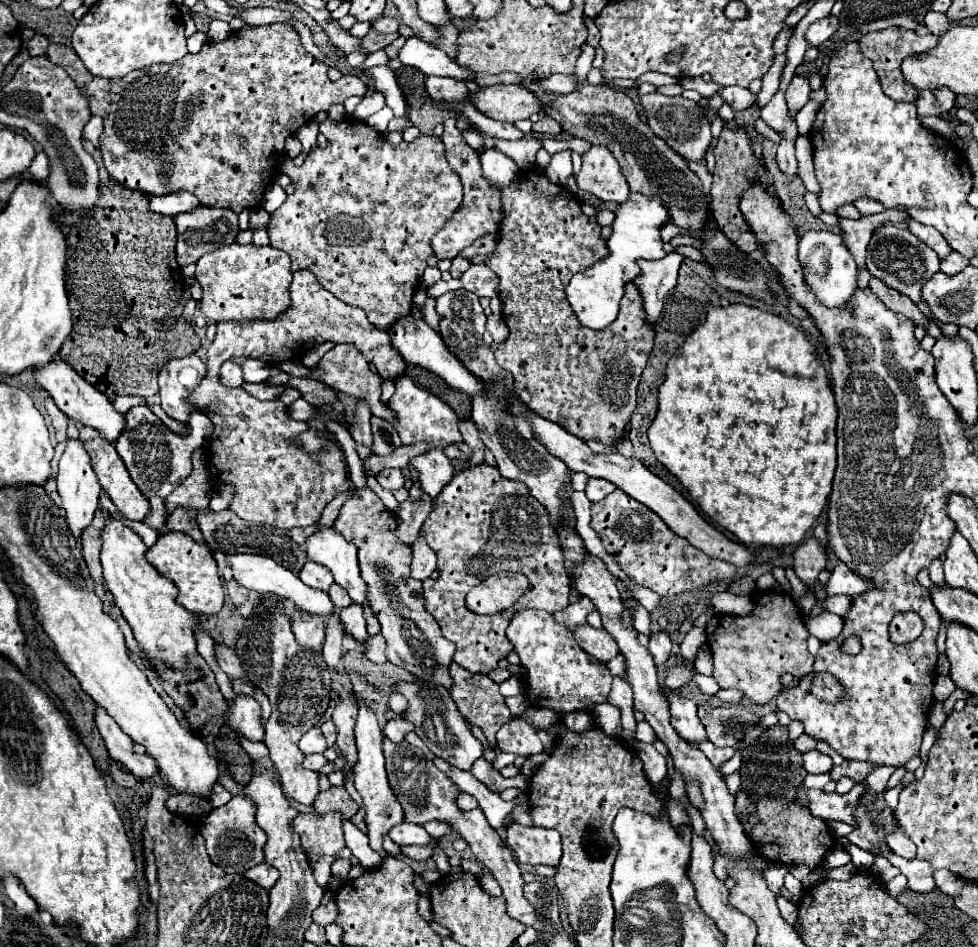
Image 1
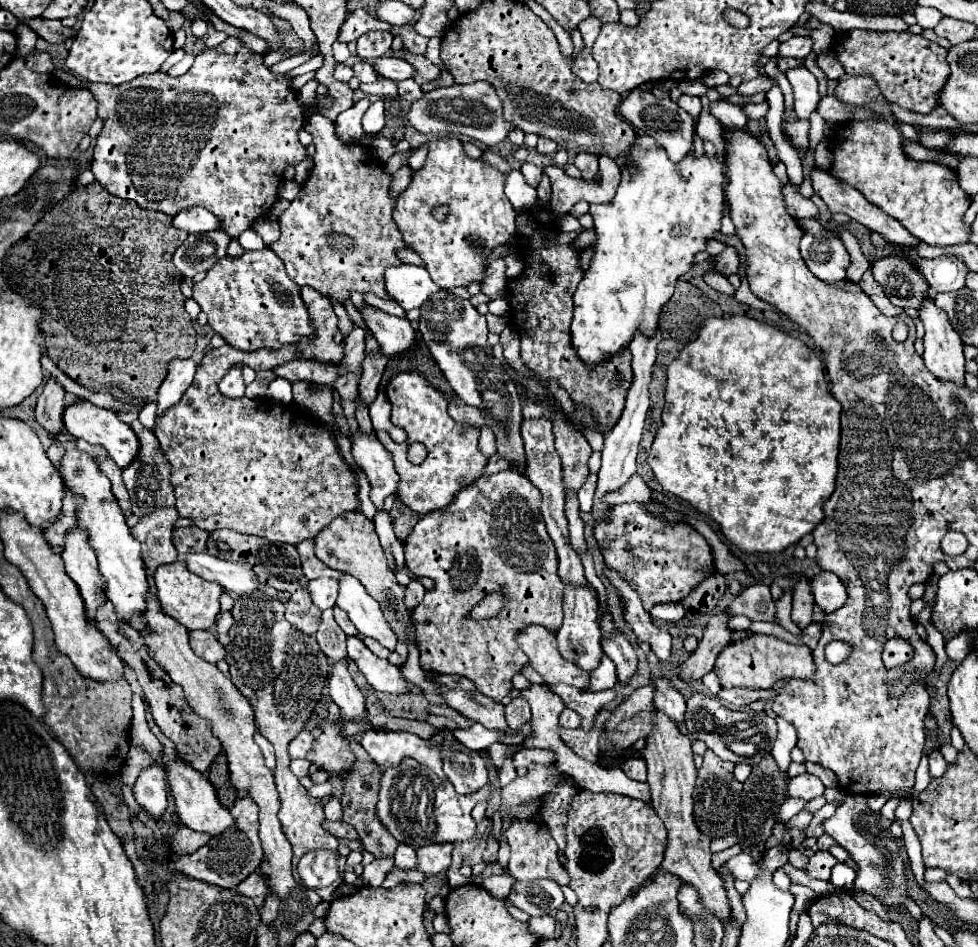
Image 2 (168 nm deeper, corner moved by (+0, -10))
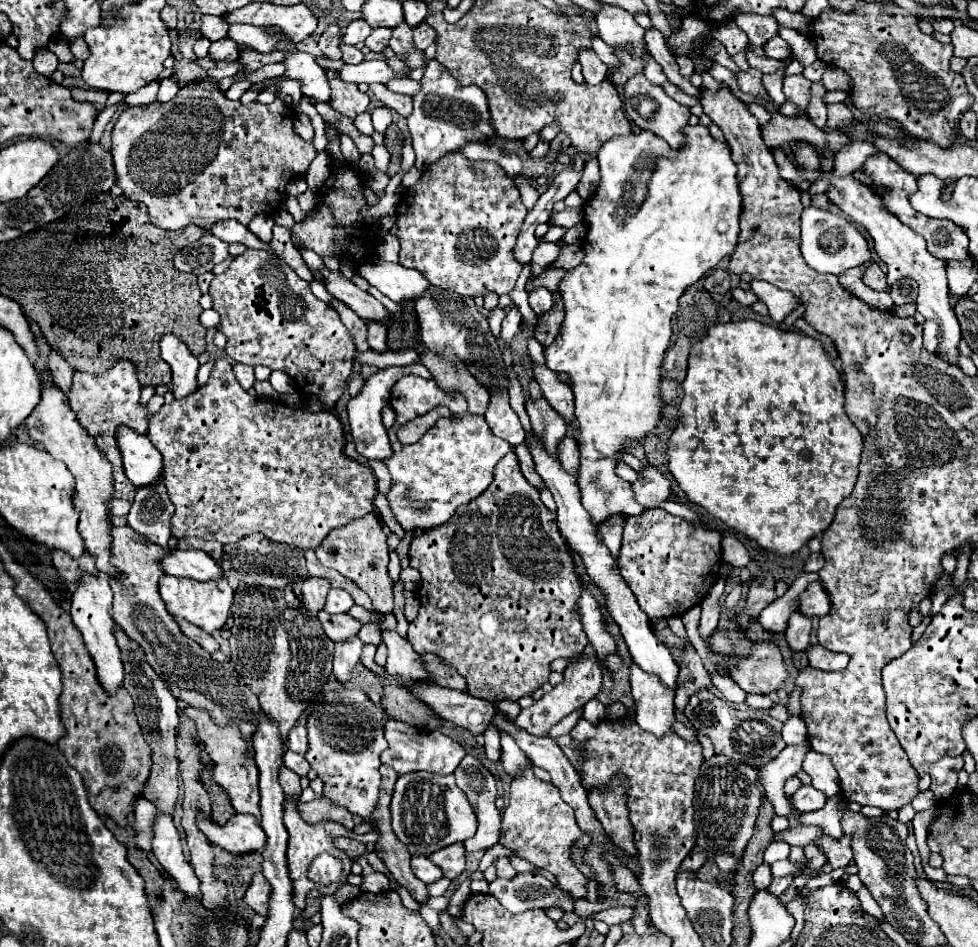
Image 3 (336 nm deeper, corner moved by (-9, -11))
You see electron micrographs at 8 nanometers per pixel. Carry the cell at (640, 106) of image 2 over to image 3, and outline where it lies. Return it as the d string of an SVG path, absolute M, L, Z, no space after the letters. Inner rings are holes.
M635 74L635 76L631 76L631 80L627 80L627 84L623 86L623 98L625 98L625 112L631 122L635 122L643 130L649 130L649 132L661 136L665 142L669 142L671 148L683 146L685 136L681 134L681 128L687 126L687 120L691 116L689 108L675 102L671 96L667 96L663 92L661 86L651 84L643 74Z

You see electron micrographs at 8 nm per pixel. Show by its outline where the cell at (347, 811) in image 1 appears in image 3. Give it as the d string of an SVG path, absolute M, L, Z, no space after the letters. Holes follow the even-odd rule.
M335 838L335 846L337 846L339 850L345 850L345 854L347 854L351 860L357 860L359 856L375 850L373 844L361 844L361 842L353 840L353 838Z

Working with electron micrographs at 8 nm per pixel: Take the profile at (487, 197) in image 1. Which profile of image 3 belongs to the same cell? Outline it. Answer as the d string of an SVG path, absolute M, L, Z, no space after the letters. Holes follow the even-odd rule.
M449 152L431 164L431 168L423 170L419 182L401 194L397 206L397 236L401 242L399 264L423 272L431 286L459 292L459 296L473 298L485 292L495 292L499 296L509 294L523 268L515 260L513 248L525 216L527 208L521 202L519 190L499 164L471 162L459 152Z

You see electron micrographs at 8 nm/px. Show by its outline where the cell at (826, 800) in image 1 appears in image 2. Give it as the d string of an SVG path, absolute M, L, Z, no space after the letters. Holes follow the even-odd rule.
M846 795L844 803L838 807L838 811L822 823L824 831L832 835L838 845L842 845L846 851L850 851L852 859L858 863L858 875L852 885L854 891L870 893L878 901L882 901L888 907L902 905L900 897L906 895L906 877L904 877L904 861L898 855L898 843L892 839L888 827L890 819L882 817L880 813L874 813L868 807L866 795Z

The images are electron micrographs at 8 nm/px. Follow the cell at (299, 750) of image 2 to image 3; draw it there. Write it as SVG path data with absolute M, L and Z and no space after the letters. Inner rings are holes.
M295 726L291 728L291 732L287 734L287 748L299 754L307 752L307 730L305 726Z

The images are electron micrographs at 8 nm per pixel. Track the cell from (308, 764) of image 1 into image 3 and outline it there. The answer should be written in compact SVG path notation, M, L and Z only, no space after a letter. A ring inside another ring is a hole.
M291 750L285 752L283 760L285 760L285 766L287 766L289 770L293 770L297 776L307 776L307 772L309 772L309 768L311 768L301 754L295 754L295 752L291 752Z

